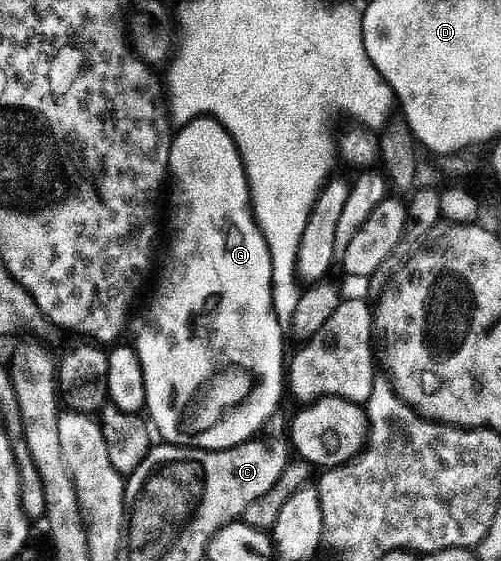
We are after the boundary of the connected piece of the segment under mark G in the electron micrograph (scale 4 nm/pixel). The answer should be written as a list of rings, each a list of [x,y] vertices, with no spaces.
[[[194,117],[194,119],[186,122],[180,129],[183,130],[181,130],[180,133],[178,130],[171,138],[171,154],[169,155],[169,163],[167,164],[169,189],[171,185],[171,214],[167,217],[167,229],[171,232],[171,238],[167,241],[167,250],[164,251],[163,262],[159,265],[159,278],[155,281],[155,294],[152,295],[151,302],[148,303],[147,310],[143,313],[143,322],[135,329],[133,348],[136,355],[139,357],[139,362],[141,363],[143,374],[145,375],[145,395],[147,396],[145,413],[149,418],[150,424],[153,426],[154,432],[158,434],[158,436],[160,433],[160,435],[163,436],[160,438],[162,438],[164,442],[173,445],[194,445],[196,449],[217,449],[228,445],[240,445],[243,441],[252,440],[252,438],[258,434],[255,432],[257,432],[258,429],[274,415],[275,408],[278,407],[279,400],[282,399],[283,393],[285,397],[285,357],[283,361],[283,333],[285,337],[285,329],[284,326],[280,325],[277,315],[271,306],[271,256],[269,255],[269,247],[265,243],[263,233],[259,229],[258,223],[255,221],[255,215],[251,207],[251,194],[247,187],[247,176],[243,170],[243,160],[237,151],[237,147],[233,143],[233,139],[223,130],[221,122],[214,121],[212,117]]]

